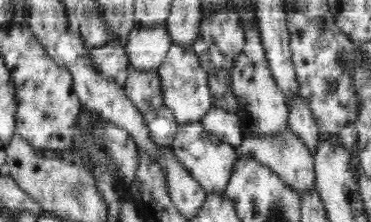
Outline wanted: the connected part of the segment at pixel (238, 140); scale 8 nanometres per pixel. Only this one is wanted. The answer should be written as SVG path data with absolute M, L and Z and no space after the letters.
M212 107L201 122L205 130L219 137L221 141L238 148L242 144L242 137L246 134L246 127L235 113L222 111L217 107Z

